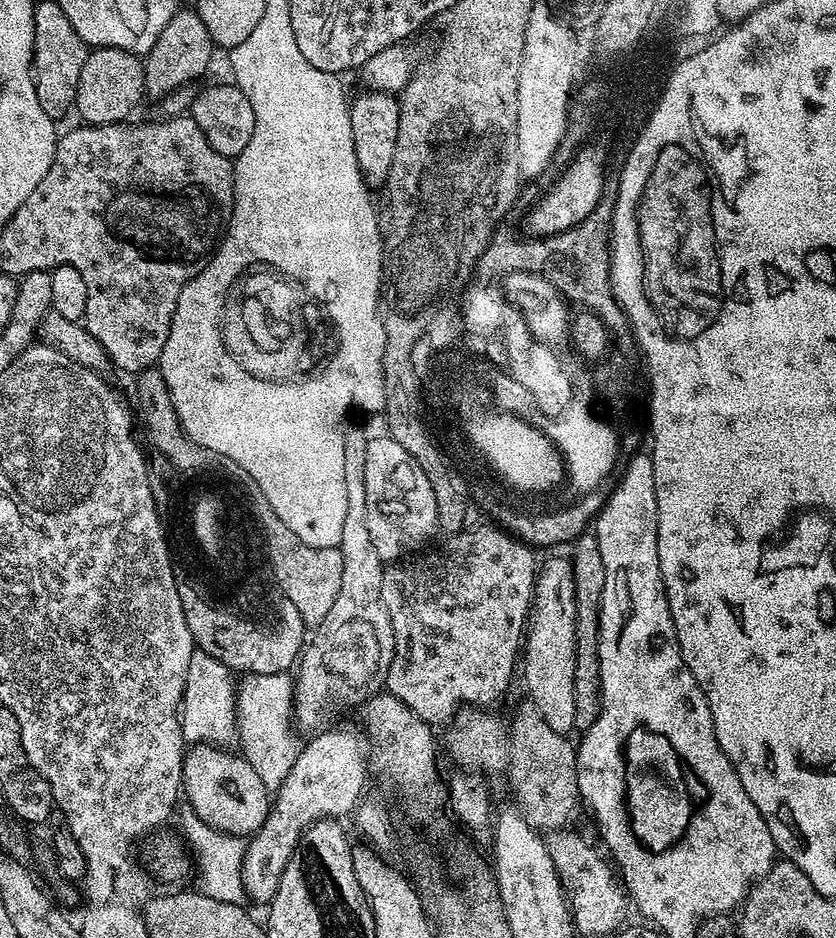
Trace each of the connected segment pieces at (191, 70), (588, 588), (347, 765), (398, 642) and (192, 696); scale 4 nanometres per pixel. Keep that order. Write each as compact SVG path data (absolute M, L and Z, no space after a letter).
M181 7L174 18L166 22L166 30L158 34L158 42L154 42L152 49L143 57L145 93L149 97L163 98L171 92L177 92L179 88L191 85L191 80L198 79L207 70L212 52L214 53L212 39L195 7Z
M595 531L584 532L570 548L574 570L574 594L576 595L576 621L574 642L574 718L581 729L590 727L600 712L600 663L598 662L598 638L600 637L600 595L606 586L606 566L602 566L602 554L598 550Z
M340 728L337 732L320 730L311 737L307 745L301 747L286 782L274 793L266 822L253 832L244 849L242 862L242 886L244 895L261 906L267 905L282 882L282 874L294 854L300 835L315 820L344 818L361 803L360 791L364 788L364 779L370 776L370 749L365 737L356 732L347 732Z
M484 522L481 528L465 527L447 537L444 548L432 552L429 556L417 555L403 562L393 563L385 567L382 578L382 602L386 606L386 614L390 618L390 626L394 630L394 654L390 662L390 670L386 681L386 692L405 703L418 716L431 726L447 725L462 706L492 706L500 699L512 680L512 671L517 671L518 657L522 652L522 637L526 632L526 621L534 604L534 593L538 579L537 553L529 545L516 539L503 528L492 522Z
M196 650L186 674L184 701L180 703L180 725L185 741L200 746L228 746L237 739L236 691L233 673L210 654Z

